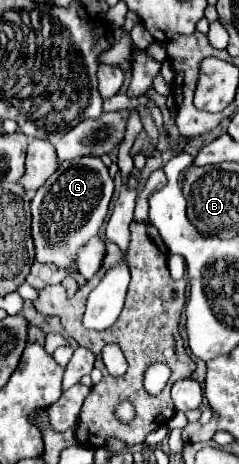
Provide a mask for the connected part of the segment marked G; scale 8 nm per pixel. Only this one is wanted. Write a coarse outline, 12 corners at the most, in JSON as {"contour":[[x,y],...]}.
{"contour":[[61,162],[31,202],[35,260],[69,268],[99,234],[113,180]]}

